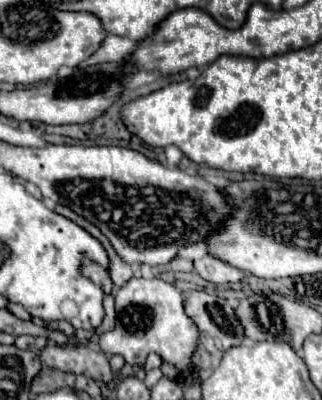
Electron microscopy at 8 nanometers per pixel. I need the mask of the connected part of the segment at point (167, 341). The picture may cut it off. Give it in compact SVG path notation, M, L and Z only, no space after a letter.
M131 278L115 296L117 326L111 332L99 336L99 346L105 354L121 354L127 364L143 366L151 352L157 352L165 362L173 364L177 370L191 366L189 358L197 346L199 332L191 318L183 310L181 294L167 282L153 278Z

